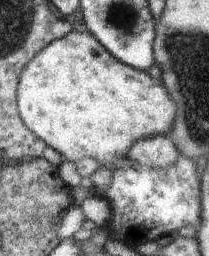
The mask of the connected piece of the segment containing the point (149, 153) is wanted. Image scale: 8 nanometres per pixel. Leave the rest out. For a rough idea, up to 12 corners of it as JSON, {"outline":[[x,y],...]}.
{"outline":[[170,136],[132,144],[127,157],[148,168],[168,168],[180,153]]}

